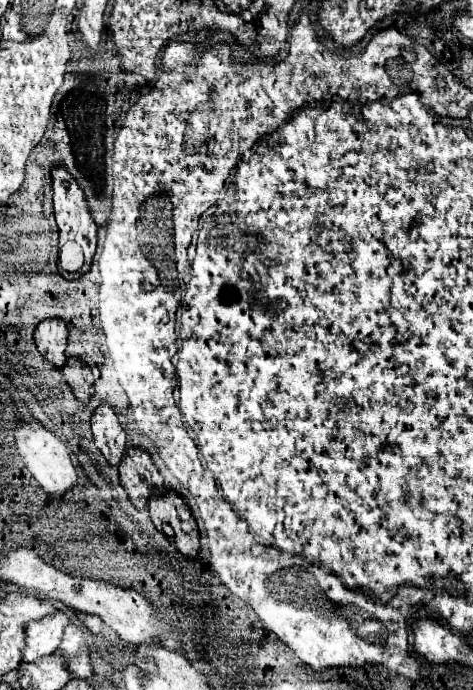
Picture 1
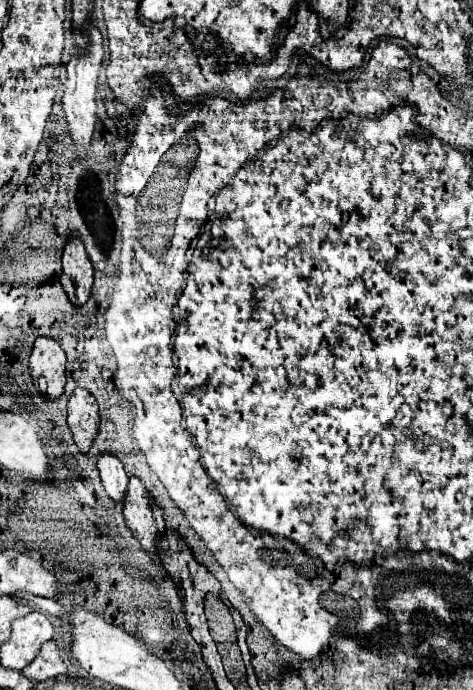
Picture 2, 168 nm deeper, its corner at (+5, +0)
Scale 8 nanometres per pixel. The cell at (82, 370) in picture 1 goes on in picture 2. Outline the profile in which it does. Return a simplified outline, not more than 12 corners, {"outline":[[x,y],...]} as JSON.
{"outline":[[73,390],[67,424],[81,452],[97,434],[97,400]]}

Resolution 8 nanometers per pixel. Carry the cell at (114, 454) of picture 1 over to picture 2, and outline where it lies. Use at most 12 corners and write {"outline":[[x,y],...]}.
{"outline":[[103,452],[97,468],[105,492],[123,502],[127,474],[123,462]]}

